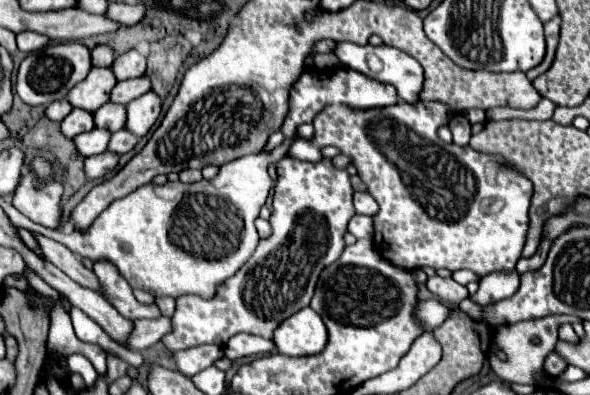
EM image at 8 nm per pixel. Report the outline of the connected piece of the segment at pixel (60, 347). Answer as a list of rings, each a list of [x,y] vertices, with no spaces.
[[[27,268],[25,272],[31,278],[31,286],[35,286],[39,294],[43,294],[51,300],[51,328],[49,328],[49,338],[47,338],[47,352],[53,356],[63,356],[63,358],[67,358],[71,354],[83,354],[91,360],[97,374],[101,374],[101,372],[105,374],[107,354],[97,344],[87,344],[77,338],[69,312],[61,304],[59,292],[53,290],[47,282],[43,282],[37,274],[33,274],[31,269]]]

